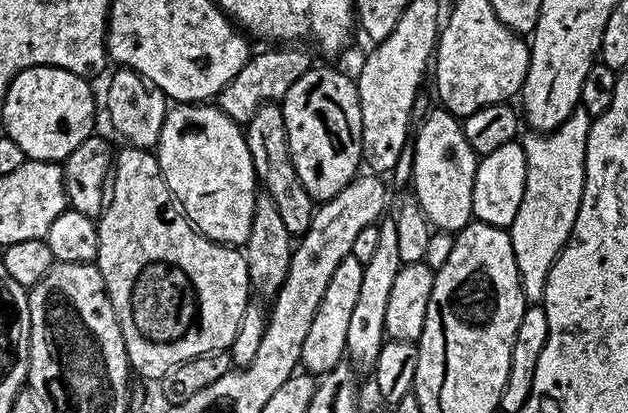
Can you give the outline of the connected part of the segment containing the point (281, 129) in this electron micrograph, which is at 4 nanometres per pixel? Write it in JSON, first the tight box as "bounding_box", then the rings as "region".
{"bounding_box":[242,102,314,237],"region":[[[264,102],[248,123],[243,124],[242,130],[246,149],[250,149],[257,184],[274,199],[274,209],[278,209],[288,232],[294,237],[306,234],[312,220],[314,200],[306,189],[302,189],[302,181],[298,181],[298,173],[290,157],[283,106],[279,102]]]}

